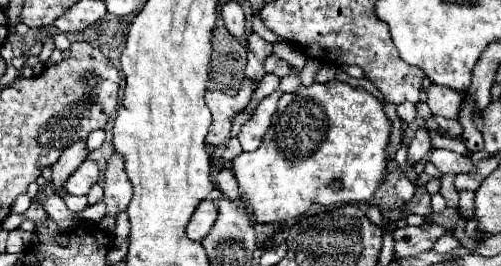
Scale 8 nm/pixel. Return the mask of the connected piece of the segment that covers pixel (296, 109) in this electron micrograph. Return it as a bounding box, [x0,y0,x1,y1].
[233,79,391,223]

